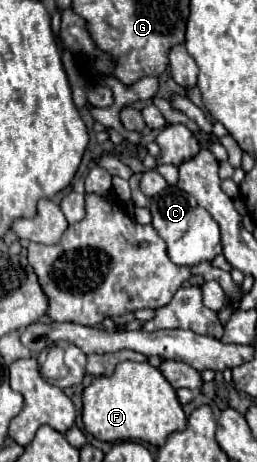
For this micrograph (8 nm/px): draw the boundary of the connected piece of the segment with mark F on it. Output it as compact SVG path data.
M122 362L112 376L94 378L82 392L82 420L86 432L102 442L142 440L162 446L166 436L186 428L186 416L170 382L148 362Z

